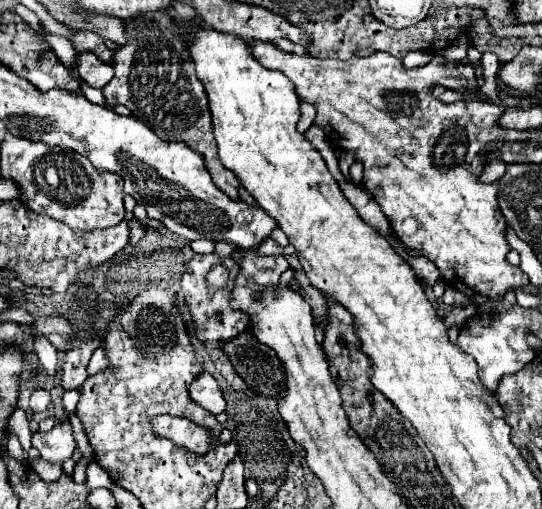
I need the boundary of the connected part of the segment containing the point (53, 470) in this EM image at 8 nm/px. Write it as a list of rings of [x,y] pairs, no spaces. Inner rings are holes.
[[[34,458],[30,460],[30,468],[46,482],[56,482],[60,476],[62,476],[62,464],[58,462],[46,462],[44,458]]]

